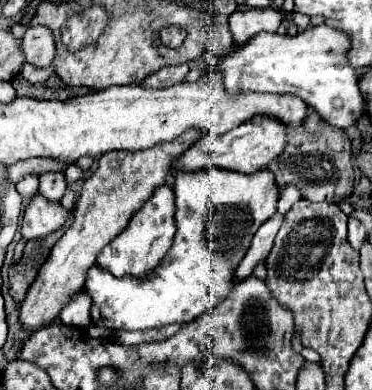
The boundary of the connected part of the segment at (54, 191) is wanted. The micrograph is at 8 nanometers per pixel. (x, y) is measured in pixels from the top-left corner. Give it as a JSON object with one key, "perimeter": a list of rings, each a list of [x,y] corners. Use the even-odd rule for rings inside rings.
{"perimeter":[[[45,172],[41,176],[41,184],[39,184],[39,194],[45,196],[51,202],[59,202],[61,196],[65,194],[67,182],[65,182],[65,174],[63,172]]]}

